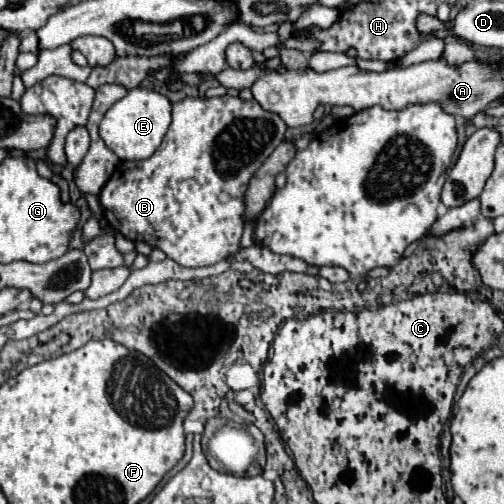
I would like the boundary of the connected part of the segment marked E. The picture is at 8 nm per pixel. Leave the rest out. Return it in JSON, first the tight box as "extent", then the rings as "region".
{"extent":[100,87,172,161],"region":[[[136,87],[132,89],[124,99],[116,101],[104,115],[102,123],[100,123],[100,137],[106,143],[108,149],[112,149],[122,161],[126,159],[148,159],[158,145],[162,143],[170,121],[172,121],[172,105],[170,101],[152,91],[152,89],[142,89]]]}

